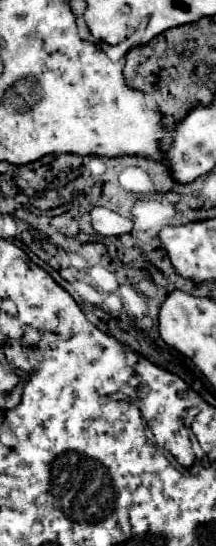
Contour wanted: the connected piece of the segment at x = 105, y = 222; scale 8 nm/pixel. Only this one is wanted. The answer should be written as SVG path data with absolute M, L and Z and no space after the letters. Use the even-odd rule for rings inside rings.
M101 206L91 210L91 220L93 220L93 228L103 236L119 236L133 228L132 220Z

